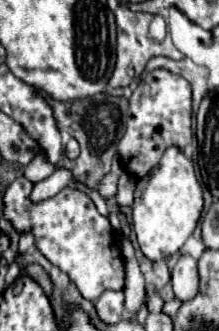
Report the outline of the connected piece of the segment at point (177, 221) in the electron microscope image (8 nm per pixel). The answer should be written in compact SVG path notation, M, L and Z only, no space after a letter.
M171 146L165 150L157 168L153 168L145 178L137 182L135 204L133 204L133 230L141 252L149 260L165 260L177 254L185 240L193 234L203 210L203 192L195 178L193 162L185 154Z

